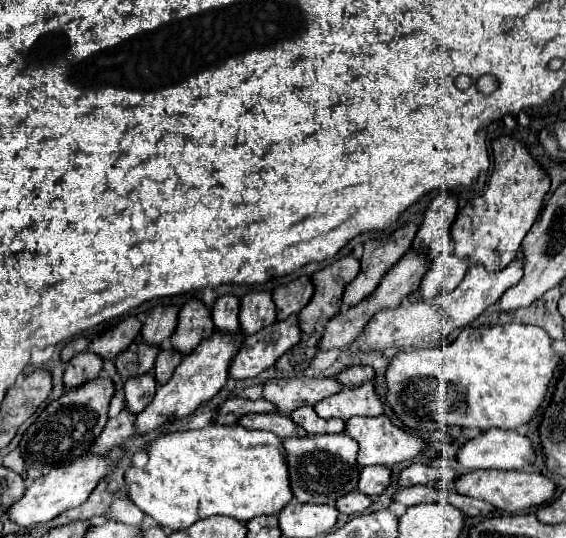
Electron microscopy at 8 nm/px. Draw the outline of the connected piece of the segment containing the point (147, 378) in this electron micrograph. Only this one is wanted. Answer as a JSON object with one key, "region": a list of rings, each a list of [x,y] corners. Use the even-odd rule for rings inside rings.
{"region":[[[145,373],[141,377],[131,377],[125,381],[125,409],[129,413],[139,413],[141,409],[145,409],[145,405],[149,405],[149,401],[153,399],[157,389],[157,383],[153,381],[151,373]]]}

